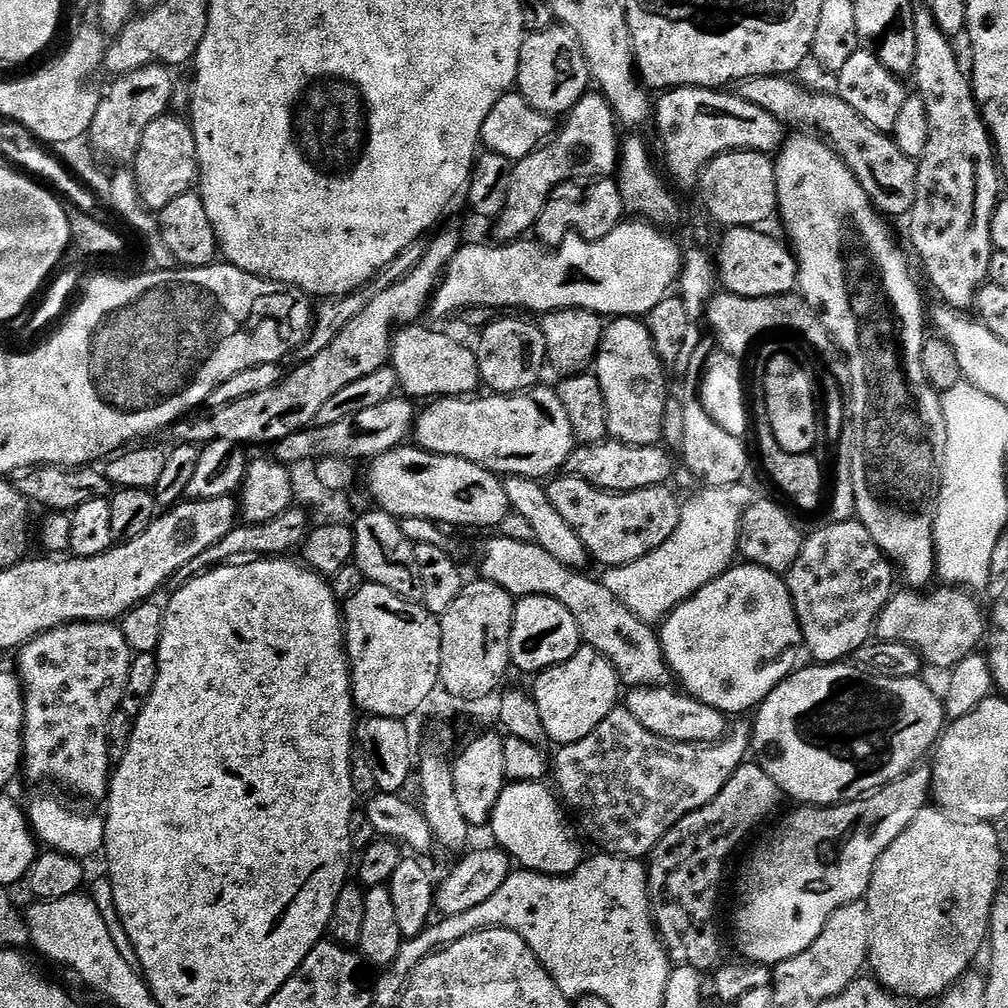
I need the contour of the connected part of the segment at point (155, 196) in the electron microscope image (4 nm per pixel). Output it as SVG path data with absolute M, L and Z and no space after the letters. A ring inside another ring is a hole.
M165 114L154 118L154 122L146 126L146 134L142 134L142 142L138 146L138 154L134 161L134 191L140 203L153 214L158 214L166 206L170 206L174 198L193 191L200 179L198 146L194 142L192 126L185 117L183 120L180 116L183 115Z

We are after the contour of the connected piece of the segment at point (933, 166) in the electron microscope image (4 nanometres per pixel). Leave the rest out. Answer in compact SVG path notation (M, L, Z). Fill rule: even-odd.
M928 10L917 11L916 21L914 22L914 81L916 80L915 91L922 98L922 103L926 105L926 118L930 118L930 138L926 138L926 150L920 155L920 159L916 165L916 201L910 213L908 224L908 236L912 239L912 248L920 255L920 264L924 267L924 272L928 275L930 283L936 287L936 292L941 296L943 303L947 307L957 310L968 310L976 303L976 296L981 288L989 283L988 271L990 270L990 258L994 251L992 239L990 238L990 222L994 218L994 210L996 205L1002 199L1000 193L1000 179L1002 173L998 163L998 157L992 142L992 133L988 131L984 116L980 112L980 104L976 101L976 95L972 89L972 81L969 73L960 65L960 60L956 57L956 52L952 49L953 41L946 35L942 34L942 30L938 30L938 26L934 22L934 18Z

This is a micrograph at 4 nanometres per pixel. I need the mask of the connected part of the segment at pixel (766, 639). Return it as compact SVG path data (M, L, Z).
M747 562L737 563L735 566L728 569L728 571L723 572L721 576L718 578L714 578L714 582L710 582L706 586L702 586L702 590L698 590L696 593L692 595L688 600L683 600L681 604L675 608L670 615L664 617L662 623L658 628L658 635L660 638L660 649L662 650L662 654L666 658L666 662L668 663L668 668L672 671L673 677L678 681L680 680L679 687L683 689L687 695L694 697L696 700L701 700L702 702L706 702L706 706L714 706L718 711L723 712L725 714L733 714L732 712L748 712L751 713L753 710L760 707L761 704L764 703L765 698L778 687L781 682L785 680L787 676L792 675L793 672L797 671L798 663L796 664L796 659L799 658L800 652L802 656L802 637L800 634L800 623L798 622L798 618L796 617L796 607L794 606L794 602L792 601L792 595L790 594L790 590L788 589L788 581L785 579L781 573L771 572L770 570L766 570L762 566L758 566L757 564L750 564Z

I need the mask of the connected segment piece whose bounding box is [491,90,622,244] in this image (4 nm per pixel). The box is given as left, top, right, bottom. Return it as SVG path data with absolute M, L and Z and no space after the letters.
M589 91L585 99L567 112L564 122L561 128L559 125L552 139L537 152L513 163L506 206L491 225L493 241L511 244L513 240L525 239L535 229L542 210L546 210L546 202L558 186L617 175L622 147L621 129L612 107L601 97L599 91Z

